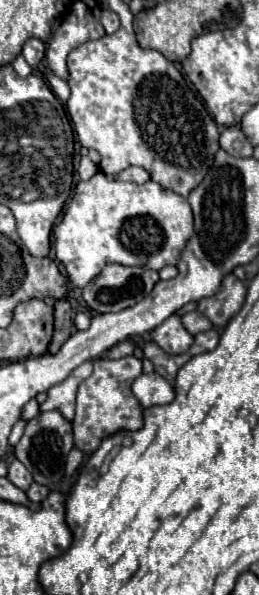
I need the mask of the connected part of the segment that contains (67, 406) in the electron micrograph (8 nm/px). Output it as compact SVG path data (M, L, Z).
M92 361L82 363L80 367L76 367L68 379L64 379L62 383L54 385L48 389L48 399L40 405L40 411L60 411L64 415L66 421L72 421L74 417L74 401L76 401L76 389L78 385L88 379L92 375Z

